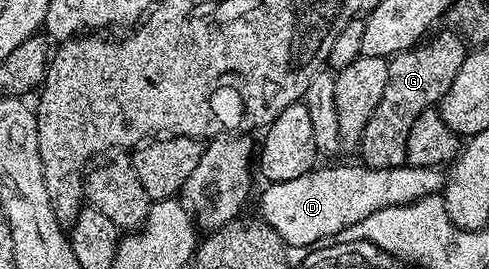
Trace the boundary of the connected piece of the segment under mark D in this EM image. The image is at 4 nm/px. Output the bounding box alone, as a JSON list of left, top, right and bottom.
[261,165,447,249]

